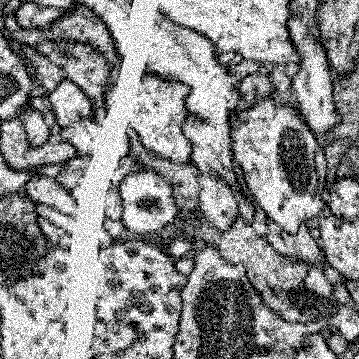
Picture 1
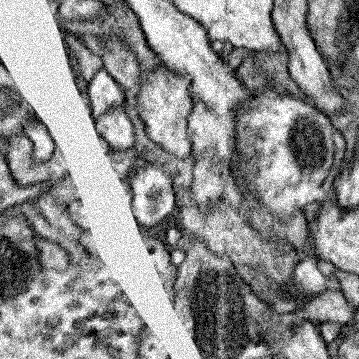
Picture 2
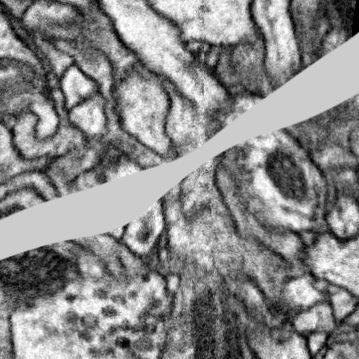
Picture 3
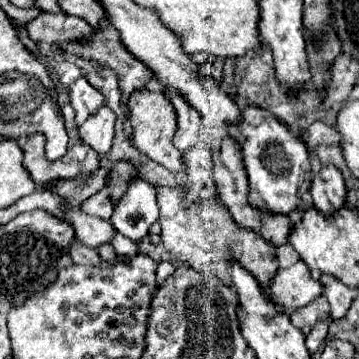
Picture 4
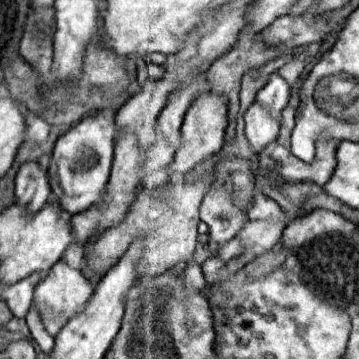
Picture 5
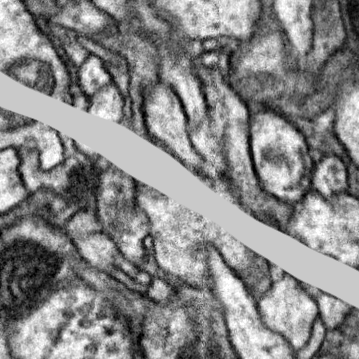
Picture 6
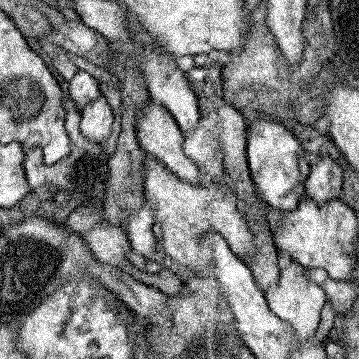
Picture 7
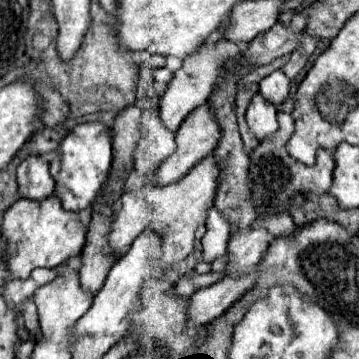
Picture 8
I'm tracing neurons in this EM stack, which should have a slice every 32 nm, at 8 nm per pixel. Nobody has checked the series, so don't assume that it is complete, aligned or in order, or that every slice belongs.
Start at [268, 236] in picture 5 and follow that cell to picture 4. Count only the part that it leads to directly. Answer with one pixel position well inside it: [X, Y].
[92, 230]

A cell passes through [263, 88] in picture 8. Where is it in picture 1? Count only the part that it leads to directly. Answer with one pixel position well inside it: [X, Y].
[71, 105]

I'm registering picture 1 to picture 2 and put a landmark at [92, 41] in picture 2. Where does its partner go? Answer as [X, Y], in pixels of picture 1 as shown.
[52, 52]

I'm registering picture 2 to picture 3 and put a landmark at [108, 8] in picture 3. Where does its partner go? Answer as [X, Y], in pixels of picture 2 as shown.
[136, 8]

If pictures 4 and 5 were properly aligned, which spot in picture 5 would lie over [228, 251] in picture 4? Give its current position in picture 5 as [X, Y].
[130, 251]

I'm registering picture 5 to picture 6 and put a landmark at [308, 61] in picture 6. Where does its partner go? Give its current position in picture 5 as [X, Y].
[57, 72]

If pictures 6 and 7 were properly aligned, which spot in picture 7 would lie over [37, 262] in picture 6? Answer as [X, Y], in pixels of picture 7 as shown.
[40, 257]

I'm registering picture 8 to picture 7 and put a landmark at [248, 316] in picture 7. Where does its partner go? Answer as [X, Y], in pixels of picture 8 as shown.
[110, 316]

